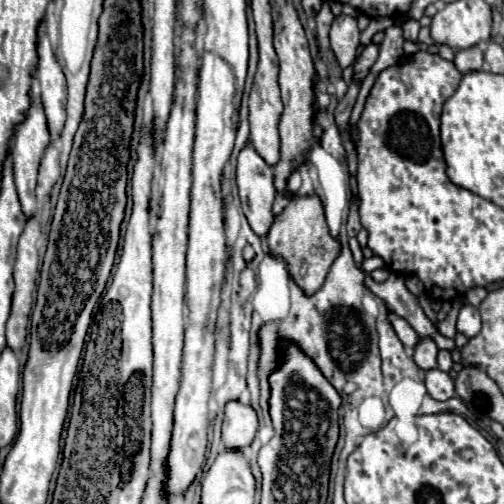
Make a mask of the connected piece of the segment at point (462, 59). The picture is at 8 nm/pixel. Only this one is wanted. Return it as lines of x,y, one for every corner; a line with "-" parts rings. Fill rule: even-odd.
470,47
470,49
456,51
454,65
458,67
458,71
462,75
466,75
470,71
480,71
482,69
482,63
484,63
484,57
482,57
482,51
478,47

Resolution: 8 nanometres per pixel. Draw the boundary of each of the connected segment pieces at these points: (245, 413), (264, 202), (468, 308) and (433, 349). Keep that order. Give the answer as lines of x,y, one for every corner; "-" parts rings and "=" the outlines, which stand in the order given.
240,401
226,403
226,417
222,425
222,441
224,447
242,449
252,443
258,429
258,415
256,411
=
248,145
238,155
236,185
242,201
242,211
258,237
266,237
274,223
272,205
276,199
274,169
=
464,305
462,307
462,311
458,315
458,321
456,321
456,329
460,333
464,333
468,339
478,335
478,331
480,331
480,313
474,305
=
424,337
424,339
420,339
420,341
416,343
416,347
414,347
414,361
416,361
416,365
418,365
420,369
424,369
424,371
434,369
434,367
438,367
438,365
436,365
436,353
438,353
436,343
434,343
430,337

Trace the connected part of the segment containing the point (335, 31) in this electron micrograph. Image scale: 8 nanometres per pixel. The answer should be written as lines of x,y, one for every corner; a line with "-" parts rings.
348,15
336,17
330,29
330,45
342,69
350,67
356,61
358,43
360,43
360,31
356,27
356,19

